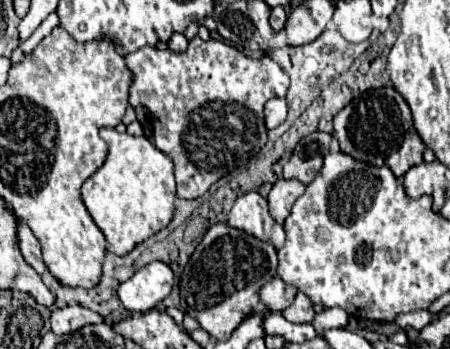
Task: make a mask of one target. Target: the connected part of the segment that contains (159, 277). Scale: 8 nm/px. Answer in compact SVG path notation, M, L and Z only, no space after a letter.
M151 262L137 270L117 288L119 302L129 312L147 312L155 308L173 286L173 272L163 262Z

